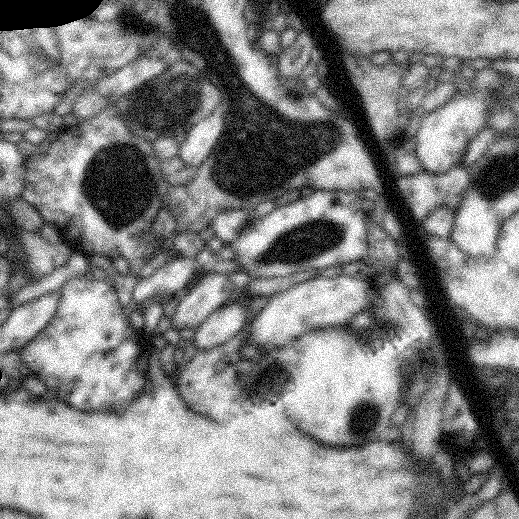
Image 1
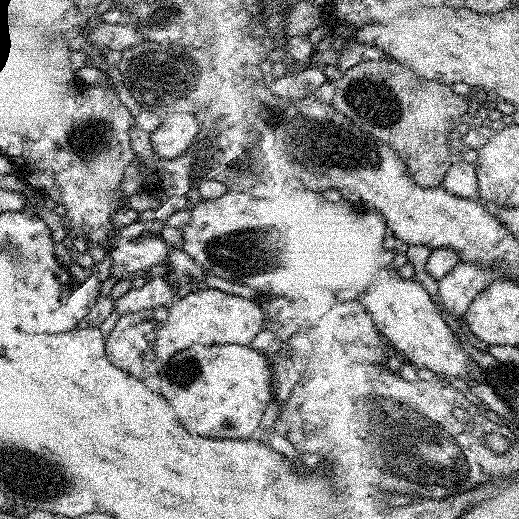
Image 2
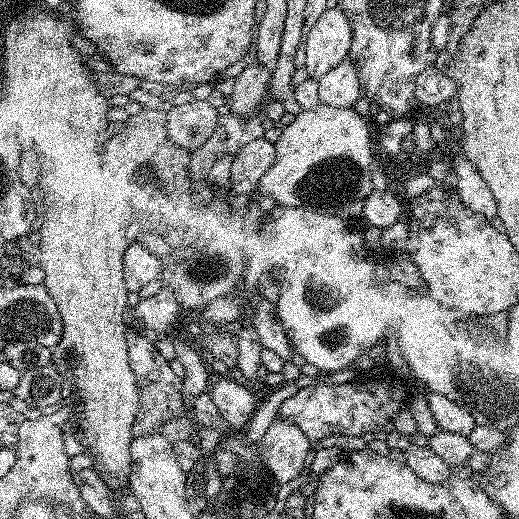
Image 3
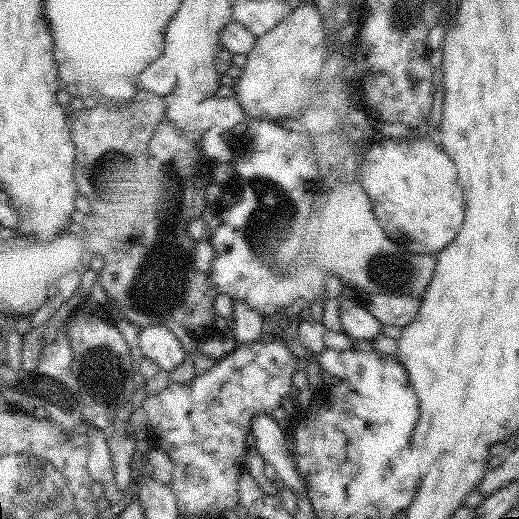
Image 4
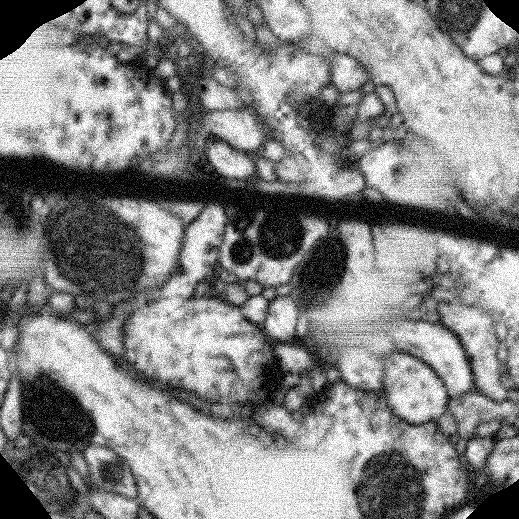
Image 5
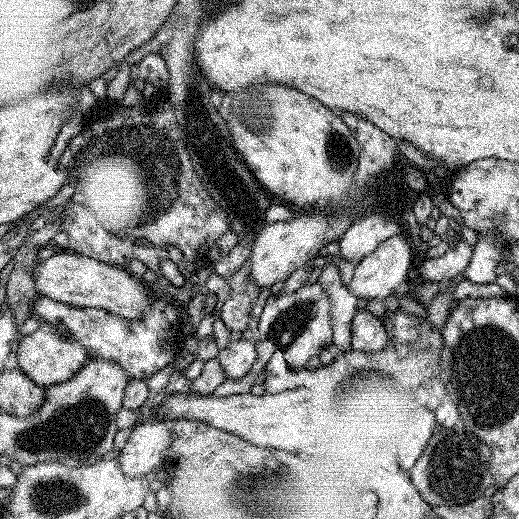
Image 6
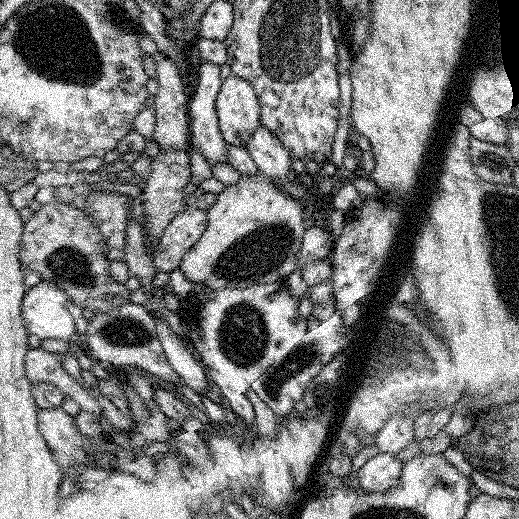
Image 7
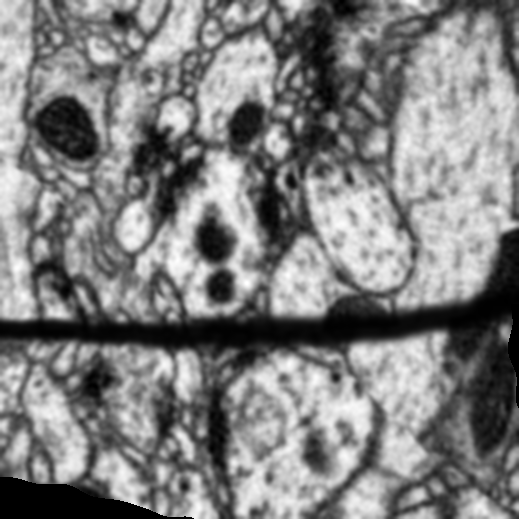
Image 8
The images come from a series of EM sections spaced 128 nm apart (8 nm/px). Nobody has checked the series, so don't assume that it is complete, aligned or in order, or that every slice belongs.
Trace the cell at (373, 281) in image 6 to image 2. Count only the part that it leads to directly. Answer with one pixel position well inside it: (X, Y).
(129, 256)

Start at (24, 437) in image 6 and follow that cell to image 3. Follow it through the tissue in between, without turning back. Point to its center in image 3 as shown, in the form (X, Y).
(341, 87)

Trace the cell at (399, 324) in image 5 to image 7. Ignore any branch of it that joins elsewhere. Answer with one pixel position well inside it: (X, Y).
(208, 138)

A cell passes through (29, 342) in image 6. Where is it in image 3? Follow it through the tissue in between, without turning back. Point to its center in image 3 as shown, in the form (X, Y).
(330, 41)

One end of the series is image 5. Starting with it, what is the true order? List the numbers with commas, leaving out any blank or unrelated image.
5, 7, 3, 8, 4, 2, 1, 6

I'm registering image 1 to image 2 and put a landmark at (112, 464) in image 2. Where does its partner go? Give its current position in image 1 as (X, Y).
(257, 495)

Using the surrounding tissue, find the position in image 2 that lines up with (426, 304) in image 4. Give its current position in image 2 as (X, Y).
(117, 374)

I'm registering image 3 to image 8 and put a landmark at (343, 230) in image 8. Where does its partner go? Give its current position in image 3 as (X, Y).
(452, 271)

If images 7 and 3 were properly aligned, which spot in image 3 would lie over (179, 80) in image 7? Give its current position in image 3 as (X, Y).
(288, 12)

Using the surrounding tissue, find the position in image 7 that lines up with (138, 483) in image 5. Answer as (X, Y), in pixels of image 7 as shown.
(461, 146)

